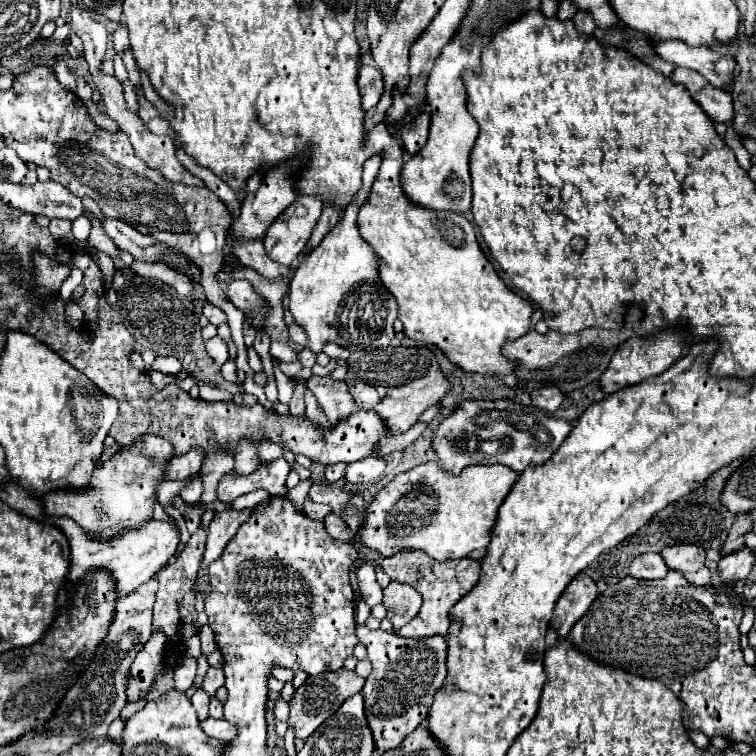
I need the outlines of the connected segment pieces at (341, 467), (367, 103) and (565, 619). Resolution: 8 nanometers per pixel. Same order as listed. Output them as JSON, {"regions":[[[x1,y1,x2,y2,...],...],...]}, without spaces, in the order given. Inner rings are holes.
{"regions":[[[331,464,331,466,325,466,325,482,333,484,337,480,341,480,345,472,345,464]],[[361,66,359,70,359,94,361,94,361,106,363,110,371,110,383,92,383,76,379,68,375,66]],[[587,574,575,576,575,580,565,588,561,600,555,606,555,614,551,618,551,628,559,638,565,638,573,624,589,610,591,602,597,598,597,586]]]}

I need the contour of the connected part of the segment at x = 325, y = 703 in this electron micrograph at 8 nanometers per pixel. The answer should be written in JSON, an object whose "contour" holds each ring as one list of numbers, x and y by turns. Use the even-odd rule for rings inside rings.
{"contour":[[345,668,335,670,335,672,323,672,319,676,309,676,303,686,299,686,289,700,289,726,295,732,295,738,307,740,349,696,357,694,363,690,365,680,357,676,355,672,349,672]]}

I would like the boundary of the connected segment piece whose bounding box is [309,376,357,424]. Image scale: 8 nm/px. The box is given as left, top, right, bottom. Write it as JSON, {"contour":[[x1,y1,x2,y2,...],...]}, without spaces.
{"contour":[[317,376,313,378,315,380,309,382,309,388,317,396,317,402,323,408,323,412,327,414,329,424,337,424,357,410,357,404,349,394,345,382,335,382,335,380,331,382,329,378,317,378]]}

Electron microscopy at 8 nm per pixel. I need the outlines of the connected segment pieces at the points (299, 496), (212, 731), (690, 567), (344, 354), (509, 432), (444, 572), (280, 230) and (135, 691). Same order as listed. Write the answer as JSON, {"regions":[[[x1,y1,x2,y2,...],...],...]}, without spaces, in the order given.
{"regions":[[[309,478,309,480,301,480,295,488,289,490,287,496,291,496,291,502,295,504,295,510,297,510,297,512,305,512,305,510,303,510,303,502,305,502,305,496,307,496,311,484,313,484,313,478]],[[209,716,209,718,201,720,201,728,209,738,215,738,215,740,227,742,227,740,235,738,235,726,229,724,227,720,215,720]],[[675,544,661,552,665,564,679,572,697,572,705,564,705,550,695,544]],[[325,344,323,352,329,356,329,358,341,358,341,360,347,360,349,358,349,350,347,348,341,348,337,344]],[[463,400,453,414,439,422,431,448,439,464,453,474,475,464,503,464,519,474,529,464,549,460,569,432,569,422,547,416,535,406,521,406,509,400]],[[399,552,391,558,385,558,381,562,381,568,393,582,403,582,413,586,421,596,423,596,423,606,419,614,407,622,401,630,395,630,397,636,403,638,429,638,429,636,445,636,451,624,451,608,457,600,461,600,479,580,479,562,471,558,463,560,445,560,445,562,435,562,429,558,425,552]],[[299,196,285,212,265,232,263,244,267,256,283,266,289,266,291,260,305,248,319,216,323,202,317,196]],[[163,632,151,634,149,642,137,654,129,672,129,686,127,686,129,702,137,702,139,698,145,698,157,672,163,668,163,646,165,646,163,636,165,636]]]}

